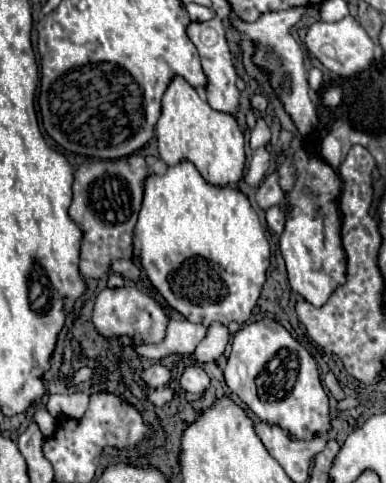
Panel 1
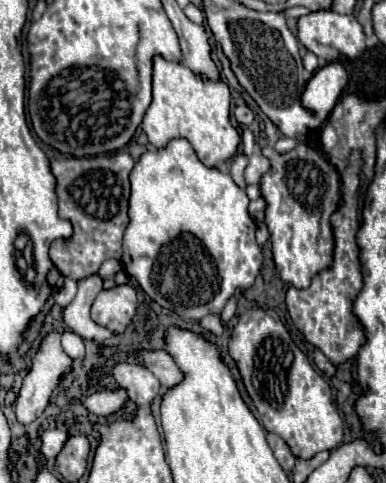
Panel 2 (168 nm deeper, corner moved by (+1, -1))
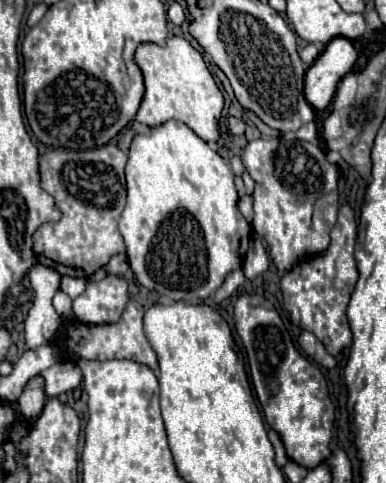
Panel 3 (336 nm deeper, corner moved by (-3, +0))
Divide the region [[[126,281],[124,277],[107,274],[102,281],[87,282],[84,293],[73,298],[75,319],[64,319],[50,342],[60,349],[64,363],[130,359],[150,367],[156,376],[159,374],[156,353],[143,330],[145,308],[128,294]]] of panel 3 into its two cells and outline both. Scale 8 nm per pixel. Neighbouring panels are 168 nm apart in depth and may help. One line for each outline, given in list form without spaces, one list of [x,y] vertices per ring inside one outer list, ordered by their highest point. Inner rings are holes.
[[[107,274],[102,281],[87,282],[84,293],[72,300],[75,319],[95,325],[119,321],[131,296],[126,281]]]
[[[130,296],[119,321],[114,323],[95,325],[81,322],[77,319],[64,319],[50,343],[60,349],[62,357],[65,359],[64,363],[77,363],[79,360],[130,359],[131,361],[136,361],[136,363],[142,363],[142,365],[150,367],[157,376],[159,374],[159,365],[156,353],[154,353],[150,342],[147,341],[143,330],[144,310],[145,308]]]

